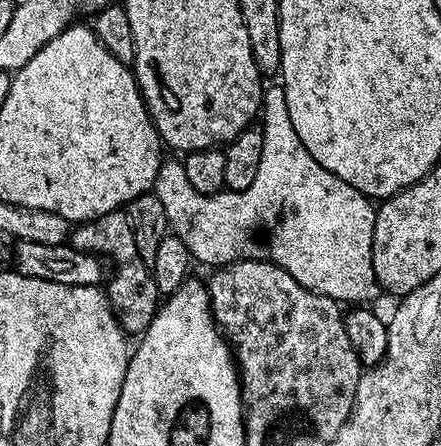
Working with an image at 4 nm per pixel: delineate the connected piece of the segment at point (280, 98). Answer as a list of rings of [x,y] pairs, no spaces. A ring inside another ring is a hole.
[[[265,87],[262,101],[262,163],[254,183],[241,192],[220,192],[216,196],[203,196],[190,186],[186,170],[179,159],[161,159],[158,178],[152,183],[152,192],[162,202],[166,210],[171,235],[186,242],[193,261],[199,264],[233,264],[235,260],[268,260],[278,265],[311,292],[326,298],[343,302],[348,306],[364,306],[382,289],[374,274],[372,261],[372,239],[376,208],[373,201],[362,195],[354,186],[334,178],[330,170],[322,170],[310,155],[310,150],[302,146],[302,138],[294,134],[294,122],[290,122],[290,110],[286,110],[286,94],[283,87]]]

